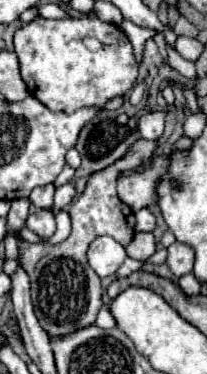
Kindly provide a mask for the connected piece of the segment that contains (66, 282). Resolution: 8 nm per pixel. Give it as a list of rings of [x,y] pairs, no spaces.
[[[139,140],[131,146],[125,158],[117,160],[113,166],[101,172],[95,172],[89,178],[85,192],[71,204],[69,214],[73,226],[67,240],[63,240],[61,244],[31,244],[21,240],[17,244],[21,268],[27,272],[31,282],[31,298],[35,314],[47,334],[51,336],[69,334],[73,330],[95,324],[95,316],[101,310],[101,280],[87,264],[87,248],[95,238],[103,234],[113,234],[113,238],[123,247],[131,242],[135,234],[135,216],[133,210],[129,210],[129,206],[125,206],[117,198],[115,184],[121,170],[135,170],[143,166],[145,160],[153,156],[153,150],[155,150],[153,140]]]

